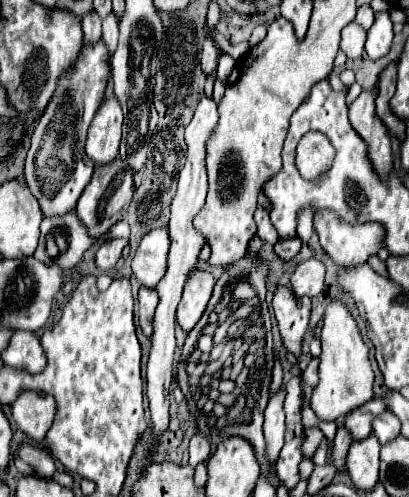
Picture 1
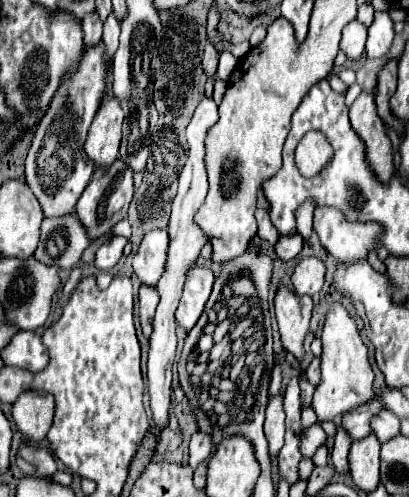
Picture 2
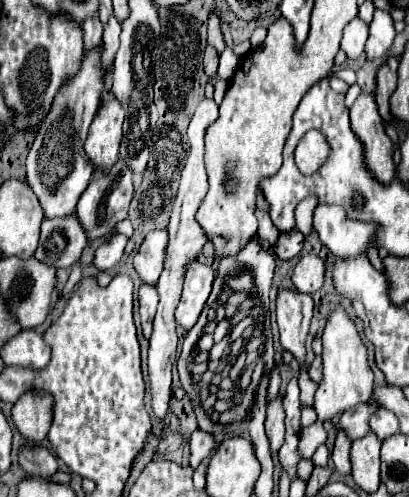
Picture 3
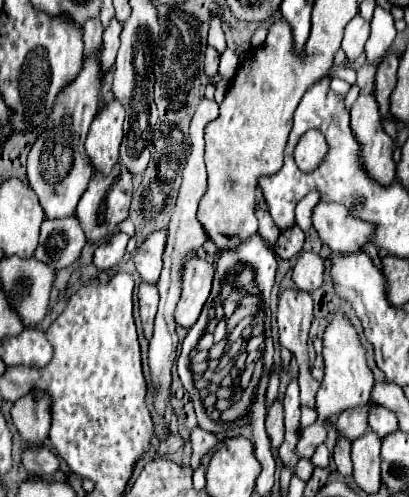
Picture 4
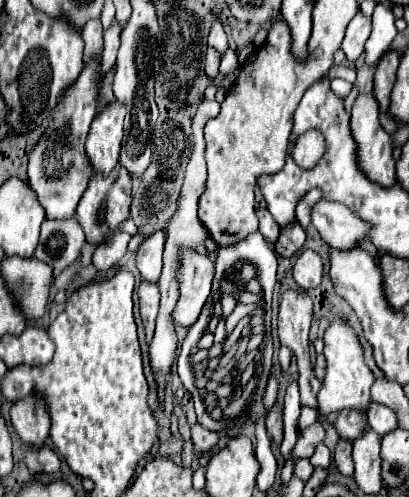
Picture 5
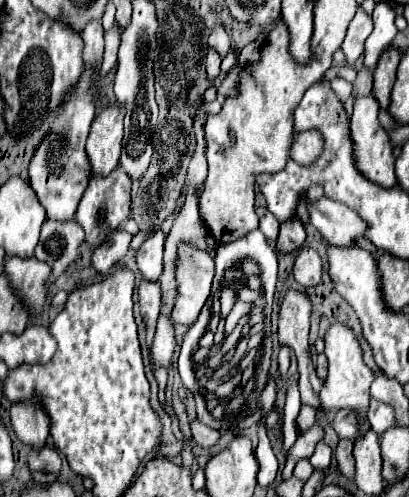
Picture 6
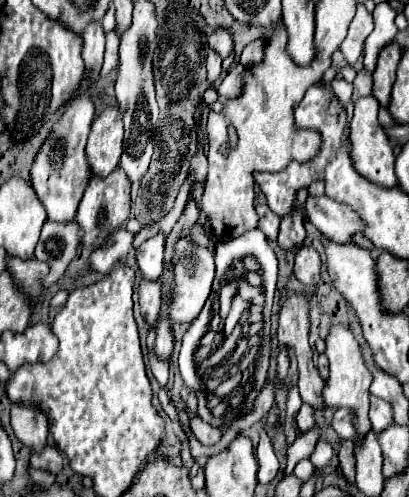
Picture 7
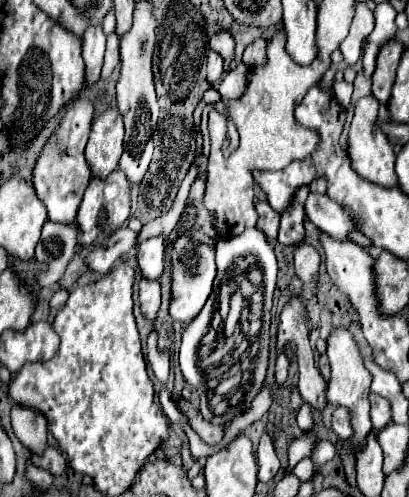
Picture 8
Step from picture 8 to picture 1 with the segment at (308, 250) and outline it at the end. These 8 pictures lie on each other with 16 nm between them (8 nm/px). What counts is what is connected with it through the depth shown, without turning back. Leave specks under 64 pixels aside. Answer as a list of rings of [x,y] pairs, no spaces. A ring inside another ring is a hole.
[[[316,258],[302,260],[292,274],[292,288],[296,296],[316,296],[324,286],[324,264]]]

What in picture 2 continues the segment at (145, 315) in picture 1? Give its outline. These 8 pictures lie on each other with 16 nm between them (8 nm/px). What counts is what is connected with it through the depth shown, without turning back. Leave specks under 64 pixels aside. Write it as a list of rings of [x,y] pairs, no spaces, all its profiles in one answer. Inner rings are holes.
[[[142,284],[140,286],[140,292],[138,292],[138,304],[140,304],[140,324],[142,324],[142,332],[144,336],[150,336],[152,334],[152,320],[154,320],[154,312],[156,312],[156,306],[158,306],[158,292],[156,288],[152,286],[146,286]]]

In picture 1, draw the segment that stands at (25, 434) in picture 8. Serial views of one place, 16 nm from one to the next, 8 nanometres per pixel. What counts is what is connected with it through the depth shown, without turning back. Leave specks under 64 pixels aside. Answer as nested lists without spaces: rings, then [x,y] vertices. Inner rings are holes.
[[[24,392],[12,404],[12,418],[18,428],[34,442],[46,438],[48,428],[52,426],[56,404],[52,396],[42,396],[36,392]]]

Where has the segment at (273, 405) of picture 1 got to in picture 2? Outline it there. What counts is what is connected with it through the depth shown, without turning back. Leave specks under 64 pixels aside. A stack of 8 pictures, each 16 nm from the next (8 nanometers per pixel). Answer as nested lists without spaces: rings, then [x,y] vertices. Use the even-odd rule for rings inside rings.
[[[278,394],[268,402],[266,408],[266,422],[264,422],[264,432],[268,438],[270,446],[270,456],[276,458],[282,444],[284,444],[284,408],[282,408],[284,396]]]

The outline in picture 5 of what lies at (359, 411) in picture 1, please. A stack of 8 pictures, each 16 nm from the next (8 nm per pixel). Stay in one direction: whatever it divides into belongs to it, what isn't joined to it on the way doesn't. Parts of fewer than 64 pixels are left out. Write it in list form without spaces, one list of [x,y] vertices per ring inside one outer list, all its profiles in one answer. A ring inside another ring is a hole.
[[[340,410],[336,414],[336,420],[332,426],[340,434],[340,438],[356,440],[364,434],[364,424],[366,424],[366,420],[358,410]]]

